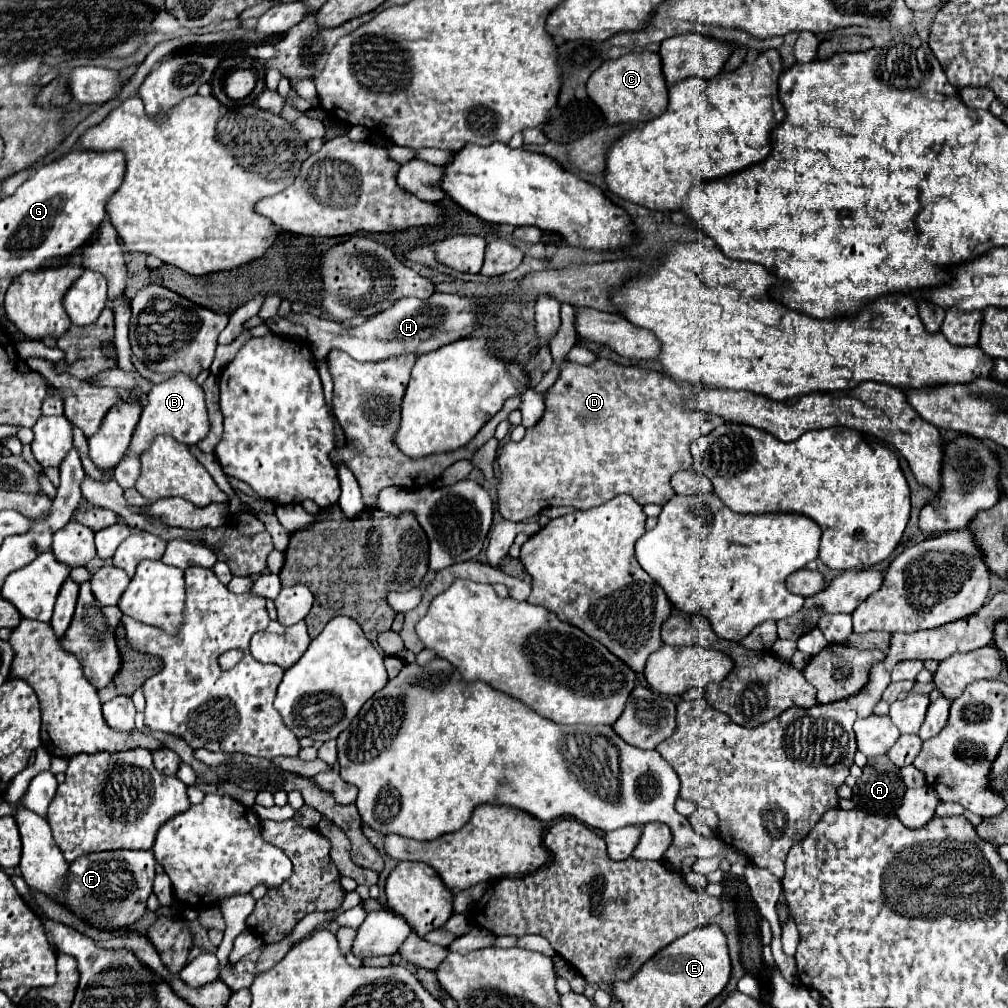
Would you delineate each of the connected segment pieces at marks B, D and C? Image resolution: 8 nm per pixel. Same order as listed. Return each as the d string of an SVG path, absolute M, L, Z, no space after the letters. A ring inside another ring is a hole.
M176 373L170 379L154 385L150 389L150 393L146 395L146 405L142 407L142 415L140 421L134 429L132 435L132 443L128 447L128 453L144 453L146 447L150 445L150 441L156 435L172 435L176 441L184 443L184 445L194 445L200 439L204 439L210 431L210 421L208 421L208 409L206 409L206 397L204 397L204 389L188 375L184 373Z
M562 305L562 327L558 331L558 335L554 337L552 341L552 359L554 363L560 363L560 375L556 379L556 383L548 389L546 393L546 409L544 409L544 415L540 417L540 421L530 427L524 435L522 441L514 443L514 441L508 441L500 453L498 453L498 465L500 465L500 471L502 471L502 479L498 483L498 509L502 513L504 519L508 521L526 521L534 515L538 515L542 509L546 507L576 507L576 509L590 509L590 507L598 507L598 505L604 505L606 501L614 499L616 495L632 495L640 505L646 505L646 503L656 503L656 505L664 505L668 503L676 493L672 491L672 485L670 485L670 477L680 471L680 469L688 469L692 467L692 455L688 451L688 447L694 443L694 439L702 437L702 435L708 435L712 429L716 429L718 425L724 423L724 419L720 419L718 415L710 415L710 413L704 413L704 411L694 411L694 413L686 413L682 411L680 403L682 399L694 395L696 387L692 385L686 385L686 383L676 383L672 379L668 379L666 375L660 375L660 373L654 373L654 371L644 371L640 367L624 367L624 365L618 365L614 361L608 361L608 359L596 359L592 365L578 365L578 363L572 363L566 359L568 351L575 345L576 332L574 329L574 307L572 305Z
M632 51L614 61L604 61L586 83L590 99L602 109L610 125L626 121L650 121L668 107L668 85L662 77L662 61L652 51Z

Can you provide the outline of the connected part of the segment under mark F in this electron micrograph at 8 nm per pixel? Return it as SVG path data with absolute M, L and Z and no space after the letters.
M104 851L78 857L64 877L56 901L72 911L80 921L100 931L128 929L146 913L146 901L152 895L156 859L152 851Z

